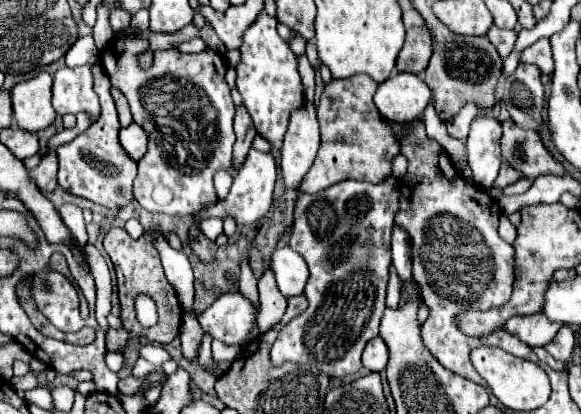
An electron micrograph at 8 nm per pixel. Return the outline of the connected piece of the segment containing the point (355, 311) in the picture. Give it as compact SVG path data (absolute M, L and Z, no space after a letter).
M389 177L379 185L349 179L335 183L319 193L305 193L299 197L295 205L291 249L297 251L309 265L311 277L305 287L309 307L279 331L277 341L269 353L273 367L281 367L283 363L303 363L317 367L329 377L345 377L357 373L363 367L363 347L379 333L379 321L385 309L385 287L389 279L387 267L391 263L389 239L395 225L399 199L401 191L395 177Z

